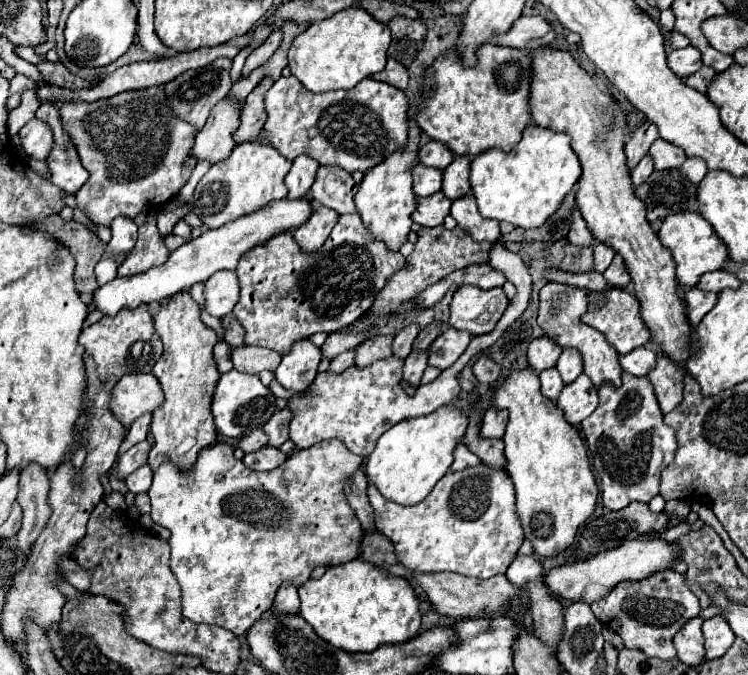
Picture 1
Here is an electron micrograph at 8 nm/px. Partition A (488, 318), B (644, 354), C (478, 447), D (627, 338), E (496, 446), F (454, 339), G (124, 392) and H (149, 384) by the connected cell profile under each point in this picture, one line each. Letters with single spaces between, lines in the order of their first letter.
A
B
C E
D
F
G H

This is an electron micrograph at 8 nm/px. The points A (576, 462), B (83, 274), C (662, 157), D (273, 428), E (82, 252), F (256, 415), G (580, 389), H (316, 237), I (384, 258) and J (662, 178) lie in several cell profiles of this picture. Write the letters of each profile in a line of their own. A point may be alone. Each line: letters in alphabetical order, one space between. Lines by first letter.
A
B E
C
D
F
G
H
I
J

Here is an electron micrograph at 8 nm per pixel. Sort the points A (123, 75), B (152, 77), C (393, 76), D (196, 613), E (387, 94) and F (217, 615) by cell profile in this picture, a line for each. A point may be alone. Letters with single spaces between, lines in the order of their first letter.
A B
C
D F
E

